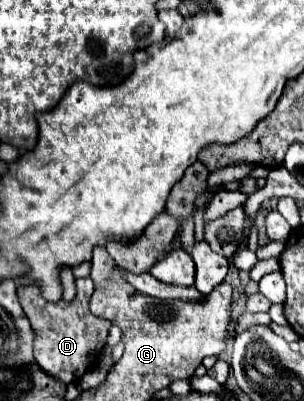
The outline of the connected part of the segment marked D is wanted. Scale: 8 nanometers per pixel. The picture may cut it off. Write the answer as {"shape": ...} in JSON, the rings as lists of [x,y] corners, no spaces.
{"shape":[[[91,278],[77,280],[77,298],[73,302],[59,300],[51,304],[41,298],[35,286],[17,288],[23,312],[35,330],[35,360],[39,368],[45,370],[45,374],[51,374],[51,378],[57,378],[67,384],[79,382],[81,376],[97,364],[97,358],[101,356],[101,350],[107,344],[107,332],[111,328],[111,322],[91,314],[89,310],[91,294],[93,294]]]}

